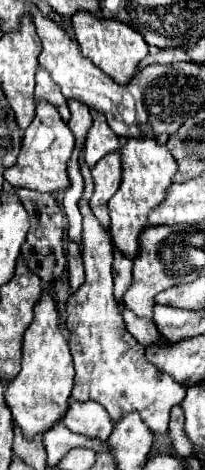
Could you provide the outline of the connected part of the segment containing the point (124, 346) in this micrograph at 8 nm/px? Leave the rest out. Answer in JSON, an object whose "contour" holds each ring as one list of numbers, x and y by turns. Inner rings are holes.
{"contour":[[84,147,80,151,80,165,84,177,84,193,78,203,84,217,82,231,82,259,86,269,86,281,68,297,66,311,66,327,70,331,70,351,74,357,74,401,98,401,106,407,112,421,118,421,130,411,138,411,142,419,156,433,166,433,170,409,172,405,182,403,186,389,176,383,170,375,160,373,148,359,144,357,144,347,138,347,138,341,126,331,120,307,112,295,112,241,110,231,94,219,90,211,90,195,94,193,92,183,92,167,84,163],[98,355,98,357,94,357]]}

